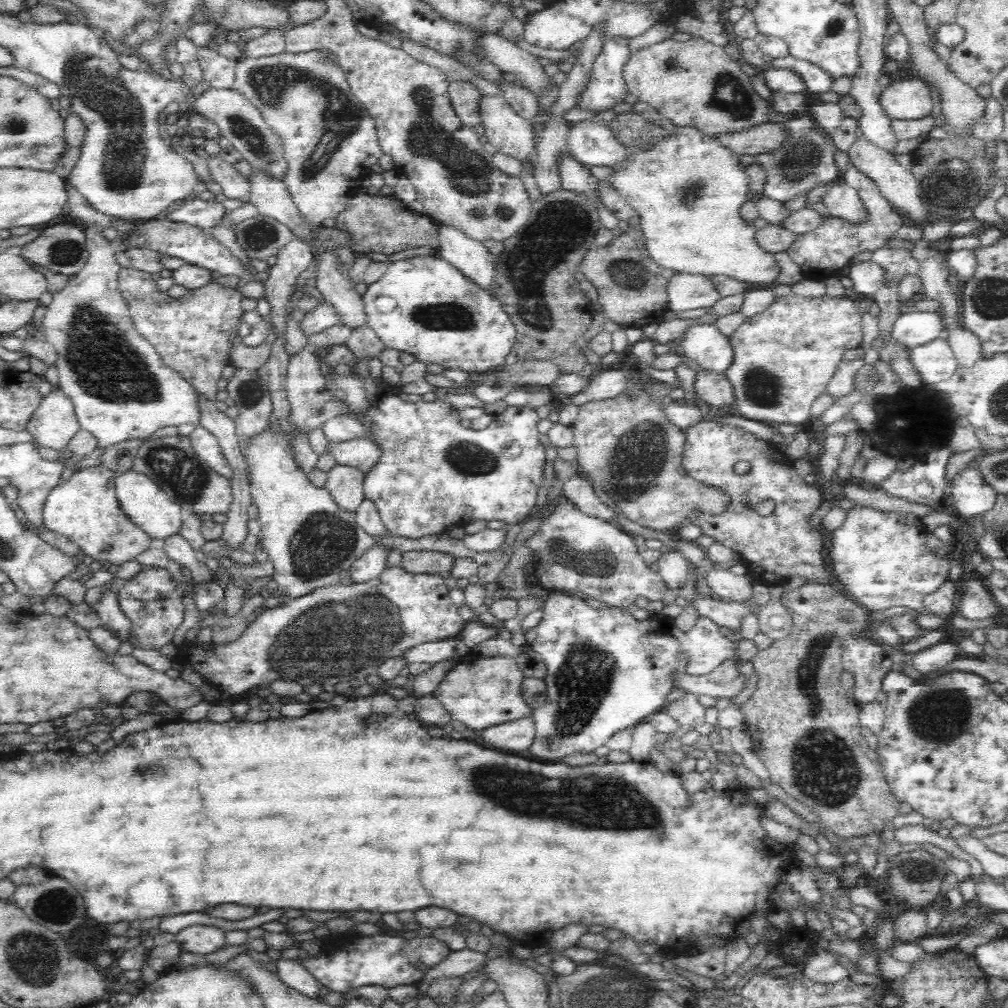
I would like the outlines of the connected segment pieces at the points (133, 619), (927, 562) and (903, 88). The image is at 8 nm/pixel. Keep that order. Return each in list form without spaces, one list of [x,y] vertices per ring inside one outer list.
[[[160,567],[144,568],[118,590],[120,609],[132,624],[132,632],[141,648],[160,651],[164,646],[172,645],[172,637],[184,621],[184,597],[192,597],[194,590],[192,581],[187,584],[176,582],[166,569]]]
[[[855,505],[846,512],[844,524],[832,534],[830,562],[834,579],[844,588],[845,595],[875,614],[879,615],[889,608],[900,606],[917,611],[917,615],[930,615],[924,609],[923,600],[949,580],[950,562],[948,558],[938,558],[928,550],[927,534],[924,523],[916,515],[896,511],[883,512]]]
[[[914,77],[895,80],[880,93],[880,105],[891,120],[921,120],[934,110],[927,81]]]

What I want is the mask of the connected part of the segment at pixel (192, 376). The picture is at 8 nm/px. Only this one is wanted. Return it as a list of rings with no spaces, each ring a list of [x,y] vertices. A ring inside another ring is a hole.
[[[121,268],[118,274],[118,288],[126,299],[131,319],[138,334],[147,340],[159,354],[163,363],[176,371],[184,380],[187,380],[192,389],[202,397],[216,401],[218,394],[218,381],[222,371],[228,366],[228,360],[233,351],[232,338],[242,325],[242,298],[245,296],[239,289],[226,288],[218,282],[213,274],[212,279],[204,286],[188,291],[181,298],[172,298],[166,292],[160,291],[156,281],[148,272],[133,268]]]

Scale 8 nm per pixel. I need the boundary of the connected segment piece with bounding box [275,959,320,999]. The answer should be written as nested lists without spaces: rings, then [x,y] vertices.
[[[280,959],[275,962],[276,974],[288,987],[297,990],[308,998],[317,998],[319,982],[306,970],[302,963],[292,959]]]

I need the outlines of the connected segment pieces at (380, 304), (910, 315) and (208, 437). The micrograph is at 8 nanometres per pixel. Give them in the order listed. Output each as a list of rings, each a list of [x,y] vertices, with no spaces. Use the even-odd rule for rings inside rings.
[[[434,255],[425,257],[416,256],[416,258],[408,258],[407,260],[396,260],[390,262],[387,271],[374,284],[368,285],[367,291],[362,295],[362,303],[364,303],[364,311],[366,311],[366,319],[368,319],[369,327],[378,335],[378,338],[384,343],[385,348],[398,350],[400,352],[408,352],[415,356],[416,361],[422,361],[426,364],[440,364],[445,370],[461,370],[464,372],[489,372],[504,364],[506,356],[510,354],[512,346],[515,343],[516,329],[512,323],[510,315],[504,311],[502,303],[496,299],[490,290],[478,287],[478,285],[470,282],[468,277],[460,273],[455,266],[452,266],[444,258],[436,258]]]
[[[913,311],[902,313],[898,317],[893,326],[892,336],[899,344],[910,350],[938,338],[944,329],[938,311]]]
[[[199,425],[188,437],[198,459],[222,477],[229,479],[232,476],[231,466],[223,455],[217,438],[209,430]]]

